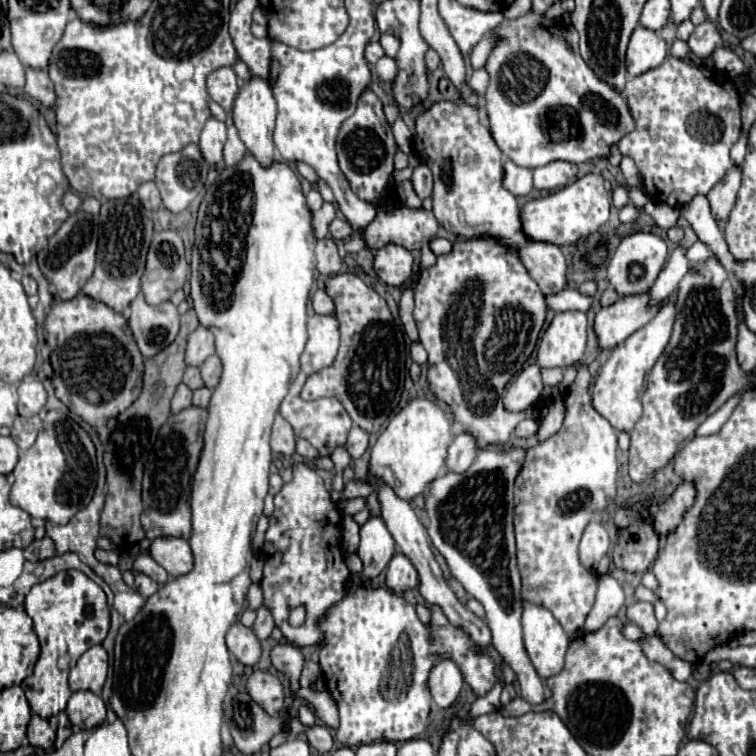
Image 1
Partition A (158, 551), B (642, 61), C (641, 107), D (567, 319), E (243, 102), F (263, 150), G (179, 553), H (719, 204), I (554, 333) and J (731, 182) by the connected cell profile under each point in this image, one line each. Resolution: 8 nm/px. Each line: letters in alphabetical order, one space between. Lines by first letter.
A G
B
C
D I
E F
H J

